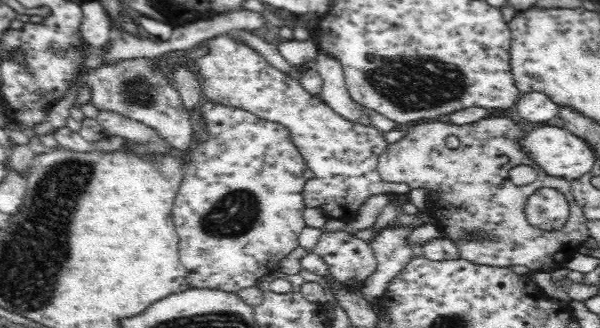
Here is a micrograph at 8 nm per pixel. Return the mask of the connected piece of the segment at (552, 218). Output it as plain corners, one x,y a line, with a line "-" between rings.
544,187
528,197
524,212
540,230
562,230
570,218
570,202
558,189

